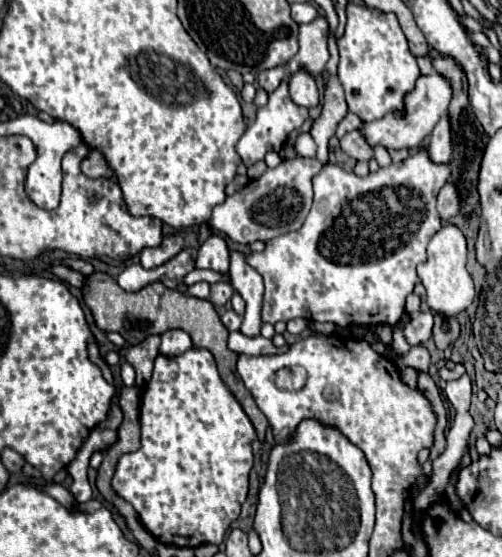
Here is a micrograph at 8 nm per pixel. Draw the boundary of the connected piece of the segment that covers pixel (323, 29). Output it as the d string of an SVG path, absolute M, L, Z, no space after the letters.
M325 17L299 27L299 51L289 61L289 71L305 69L311 75L317 75L325 69L329 61L329 23Z

